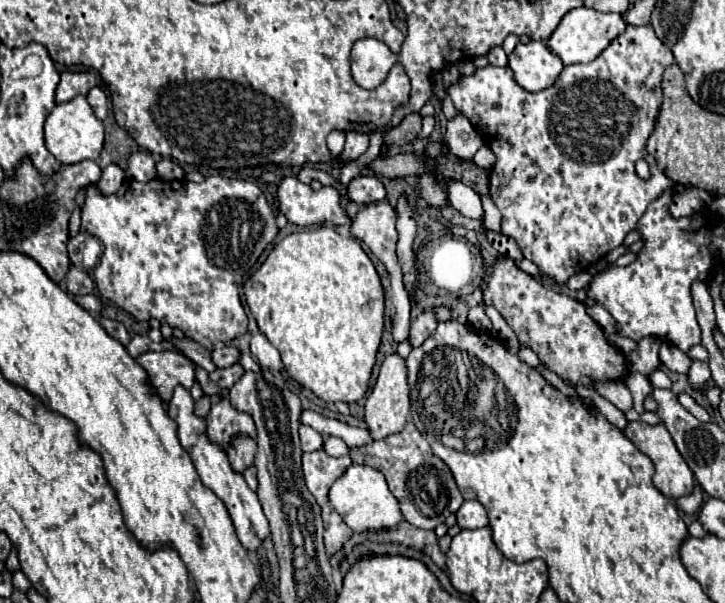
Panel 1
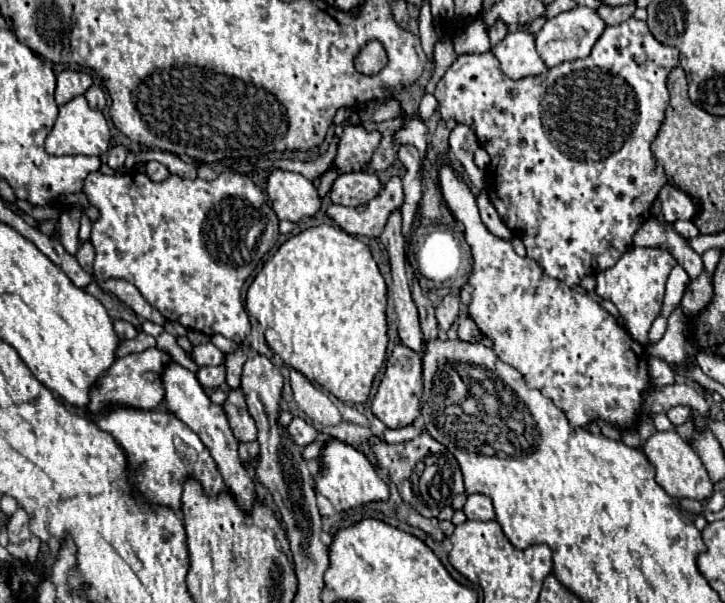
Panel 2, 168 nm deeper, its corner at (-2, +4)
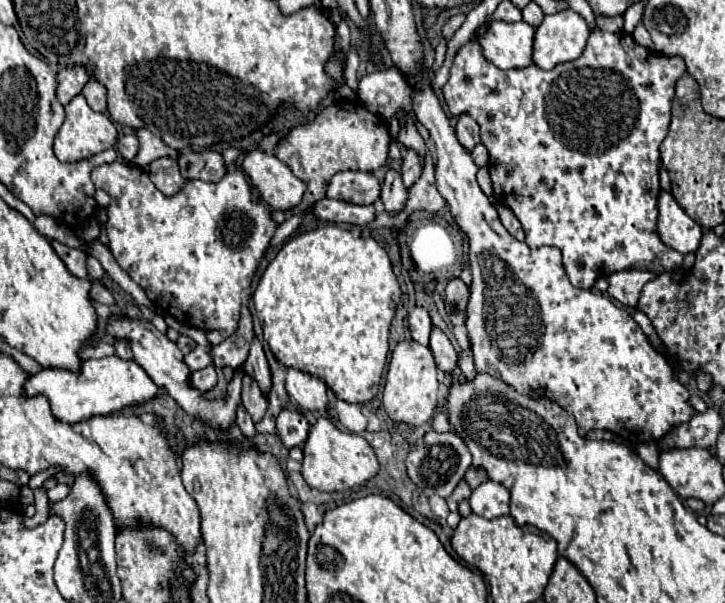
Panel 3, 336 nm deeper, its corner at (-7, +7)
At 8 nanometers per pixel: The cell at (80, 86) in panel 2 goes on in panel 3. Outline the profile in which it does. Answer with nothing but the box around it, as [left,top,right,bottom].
[57,67,89,105]

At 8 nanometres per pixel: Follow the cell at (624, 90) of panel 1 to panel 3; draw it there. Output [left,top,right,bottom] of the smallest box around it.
[443,29,685,289]

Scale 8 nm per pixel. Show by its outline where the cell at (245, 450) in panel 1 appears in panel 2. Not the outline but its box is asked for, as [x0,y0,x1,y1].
[222,388,256,442]

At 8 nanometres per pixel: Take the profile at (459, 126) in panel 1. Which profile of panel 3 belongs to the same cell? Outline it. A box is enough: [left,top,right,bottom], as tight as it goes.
[457,113,481,151]

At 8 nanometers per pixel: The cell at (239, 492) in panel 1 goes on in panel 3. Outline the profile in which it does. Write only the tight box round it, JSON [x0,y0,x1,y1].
[107,315,243,429]

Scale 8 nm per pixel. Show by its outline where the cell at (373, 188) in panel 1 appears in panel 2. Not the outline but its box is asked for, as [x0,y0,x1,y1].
[332,172,382,206]

